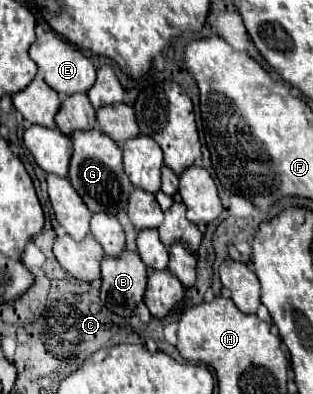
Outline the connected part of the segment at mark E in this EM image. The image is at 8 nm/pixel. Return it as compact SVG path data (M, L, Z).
M39 31L37 41L29 49L29 57L37 63L45 83L55 89L61 97L71 95L71 93L85 93L93 87L95 83L95 67L93 63L69 41L61 39L59 35L51 31Z

